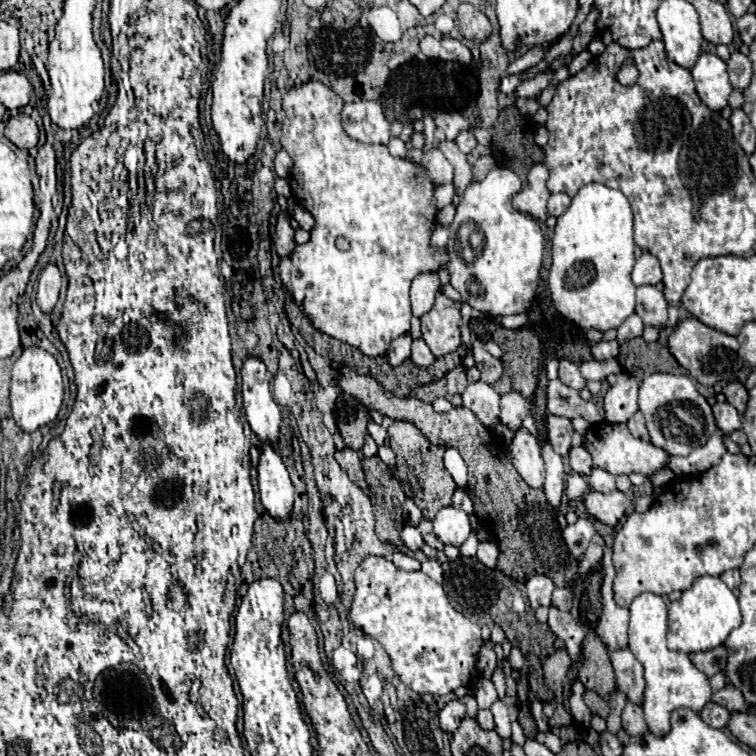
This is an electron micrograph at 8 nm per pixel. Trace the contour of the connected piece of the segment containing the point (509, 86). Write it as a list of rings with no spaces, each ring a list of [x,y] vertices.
[[[518,73],[518,75],[510,75],[506,78],[502,79],[499,85],[499,91],[504,94],[512,93],[518,85],[520,85],[522,79],[520,79],[522,75]]]

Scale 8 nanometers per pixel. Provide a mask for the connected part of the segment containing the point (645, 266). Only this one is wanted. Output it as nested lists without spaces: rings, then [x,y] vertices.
[[[642,253],[632,271],[634,285],[658,285],[662,281],[662,269],[652,253]]]

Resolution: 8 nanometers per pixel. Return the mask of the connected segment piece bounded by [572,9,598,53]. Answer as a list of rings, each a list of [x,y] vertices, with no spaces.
[[[592,9],[592,11],[590,11],[590,15],[586,17],[586,21],[578,27],[578,35],[576,35],[574,45],[572,45],[574,53],[584,51],[584,49],[588,47],[588,43],[592,41],[594,33],[596,33],[596,19],[598,19],[598,11],[596,11],[596,9]]]

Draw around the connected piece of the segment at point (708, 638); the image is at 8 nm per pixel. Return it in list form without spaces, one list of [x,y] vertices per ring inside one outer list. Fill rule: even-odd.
[[[704,575],[682,593],[678,601],[670,605],[668,611],[668,649],[682,653],[710,651],[724,645],[732,629],[740,625],[740,607],[734,593],[722,583],[720,577]]]

